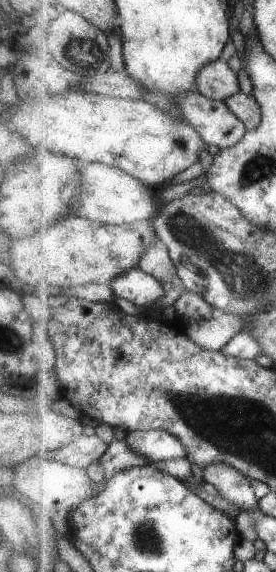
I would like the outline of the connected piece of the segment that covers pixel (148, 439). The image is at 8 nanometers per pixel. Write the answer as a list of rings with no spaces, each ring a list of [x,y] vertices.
[[[131,431],[124,441],[139,456],[145,457],[154,464],[189,456],[187,446],[173,433],[167,431]]]

